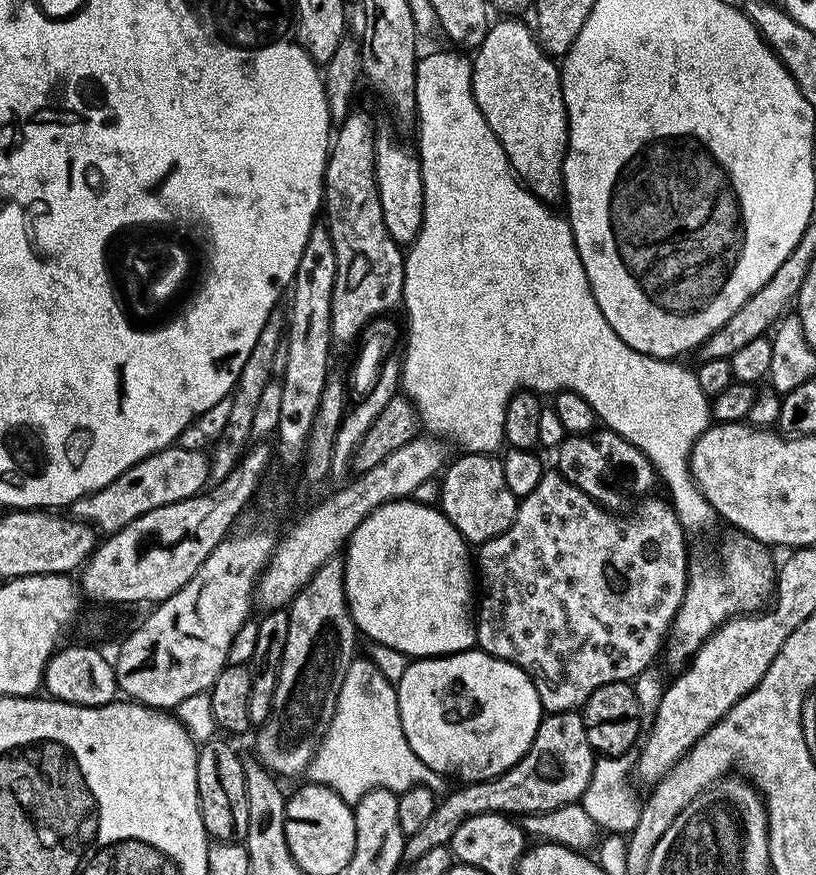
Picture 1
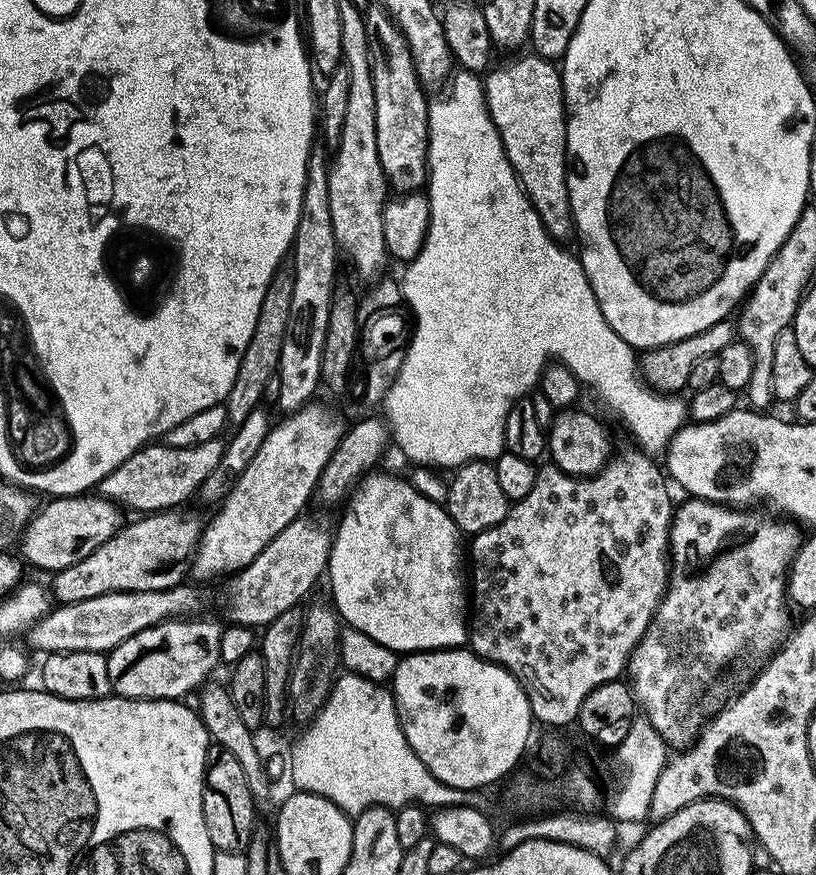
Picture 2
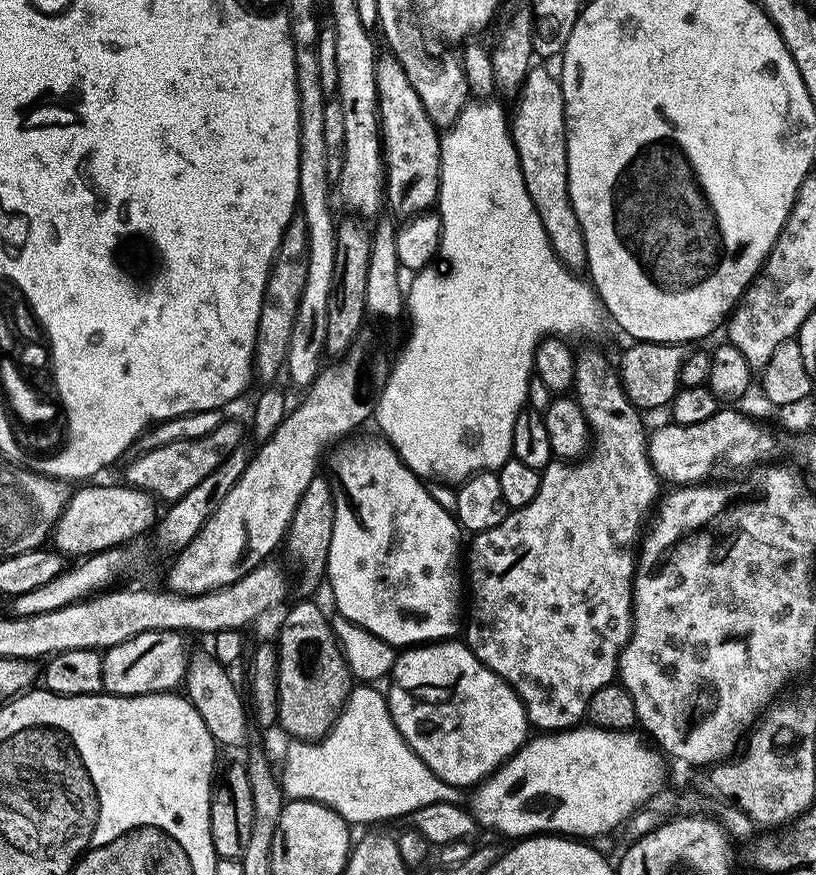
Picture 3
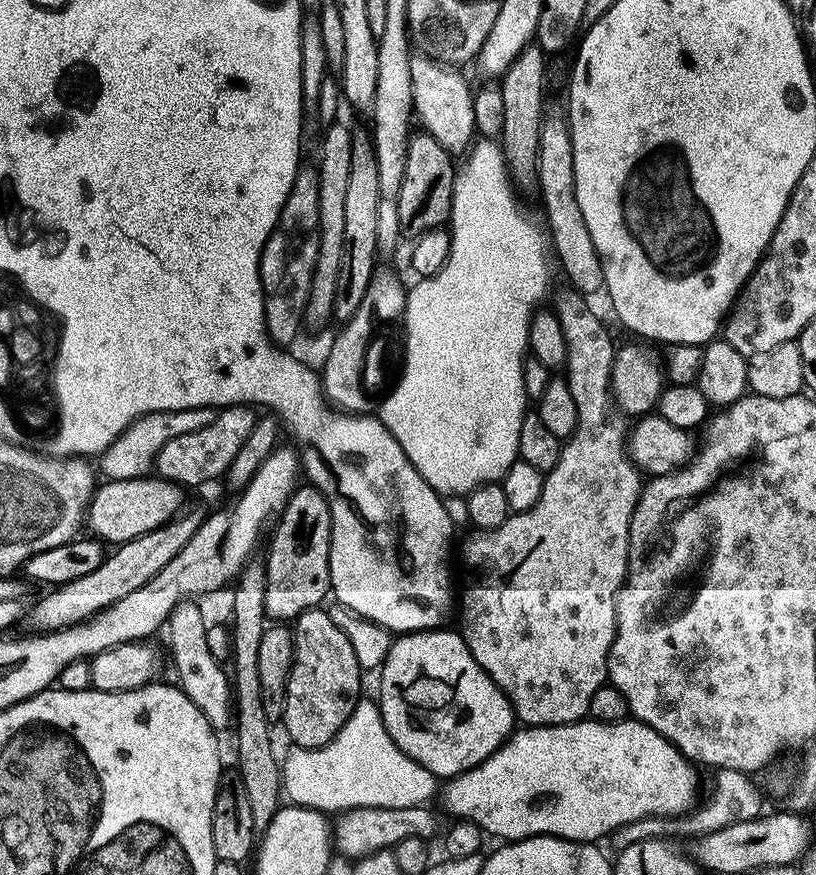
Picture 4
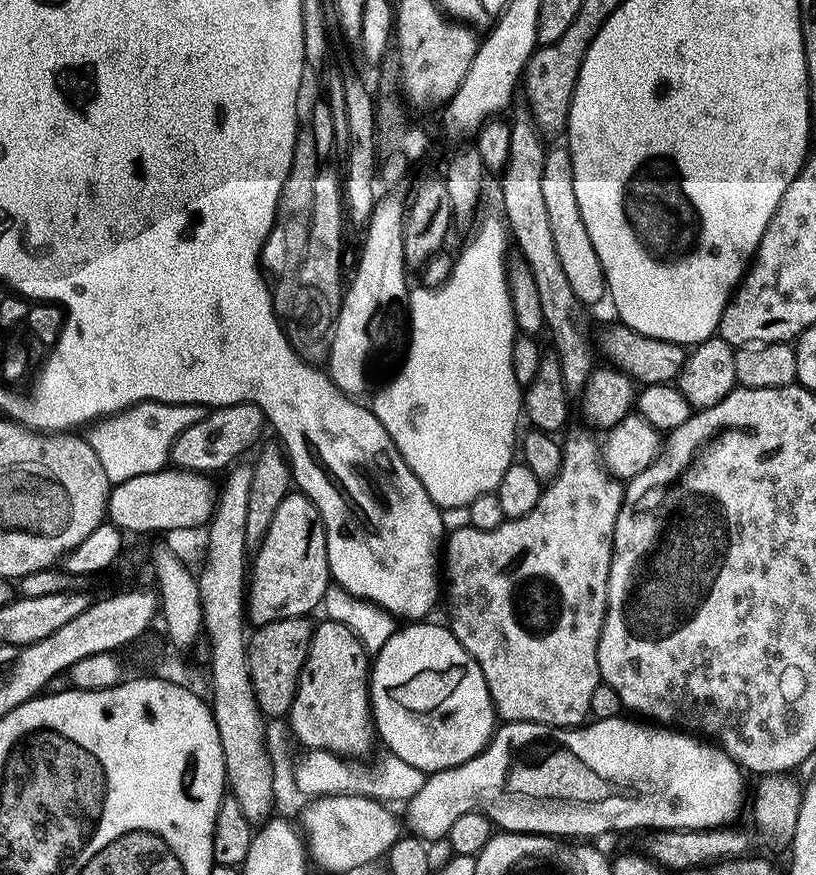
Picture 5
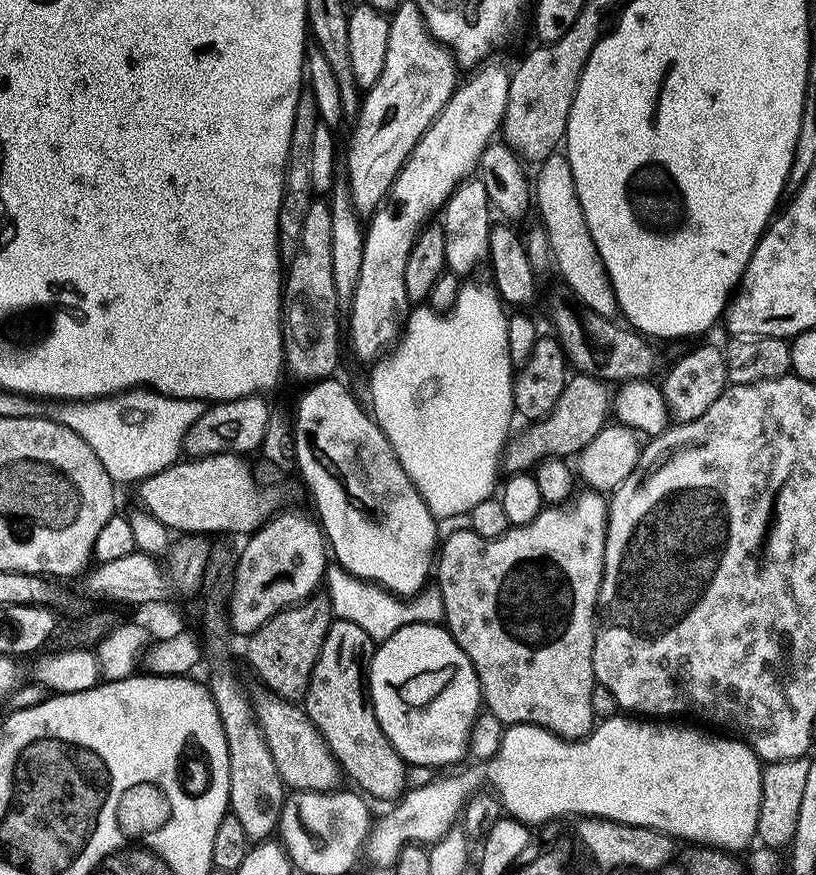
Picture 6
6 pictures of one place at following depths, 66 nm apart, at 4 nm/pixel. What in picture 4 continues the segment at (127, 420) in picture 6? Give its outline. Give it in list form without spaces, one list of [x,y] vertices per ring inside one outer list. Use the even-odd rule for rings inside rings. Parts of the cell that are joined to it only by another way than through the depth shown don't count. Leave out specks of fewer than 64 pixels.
[[[191,408],[190,410],[174,410],[173,412],[151,412],[139,416],[135,422],[117,438],[114,443],[99,457],[99,471],[105,472],[108,480],[132,480],[143,476],[155,465],[158,450],[170,442],[170,438],[179,438],[182,434],[190,434],[194,430],[202,430],[214,422],[216,412],[210,408]]]

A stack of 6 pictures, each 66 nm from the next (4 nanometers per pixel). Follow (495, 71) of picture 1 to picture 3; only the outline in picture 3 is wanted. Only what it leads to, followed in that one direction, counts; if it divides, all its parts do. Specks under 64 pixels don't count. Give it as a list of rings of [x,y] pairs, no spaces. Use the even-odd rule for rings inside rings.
[[[534,66],[528,71],[515,100],[516,109],[510,112],[510,131],[530,202],[534,202],[538,218],[542,218],[542,230],[546,230],[546,238],[550,238],[554,254],[572,272],[583,273],[588,266],[586,242],[578,214],[574,214],[574,206],[570,202],[564,95],[560,81],[553,73],[551,76],[546,69]]]

